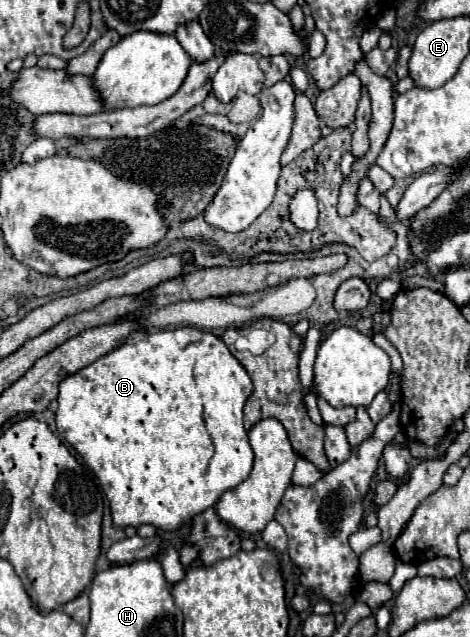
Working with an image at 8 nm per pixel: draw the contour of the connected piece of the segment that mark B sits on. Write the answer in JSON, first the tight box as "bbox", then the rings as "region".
{"bbox":[56,326,254,532],"region":[[[184,326],[178,330],[162,330],[162,332],[148,334],[140,342],[126,342],[126,344],[114,348],[112,352],[108,352],[106,356],[98,358],[96,362],[88,364],[86,368],[64,376],[64,380],[60,382],[58,398],[56,398],[58,400],[56,426],[58,426],[58,432],[66,438],[66,442],[76,448],[76,452],[84,458],[84,462],[94,470],[96,478],[100,480],[100,486],[110,502],[112,520],[114,520],[116,528],[128,528],[128,526],[138,528],[142,524],[150,524],[158,530],[174,532],[180,526],[188,524],[192,520],[192,516],[212,508],[226,490],[232,490],[234,486],[238,486],[240,482],[244,482],[248,478],[248,474],[252,470],[254,452],[250,448],[248,434],[244,428],[242,408],[250,394],[252,394],[252,380],[246,374],[246,370],[242,368],[242,364],[226,348],[226,344],[210,332],[204,332],[204,330],[198,330],[192,326]]]}

